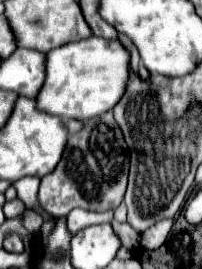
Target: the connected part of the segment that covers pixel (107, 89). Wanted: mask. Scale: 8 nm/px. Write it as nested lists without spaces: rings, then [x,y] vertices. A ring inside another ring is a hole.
[[[90,36],[86,40],[70,42],[66,46],[54,48],[46,54],[46,82],[40,94],[36,96],[36,102],[38,108],[44,110],[46,114],[60,116],[60,118],[76,118],[86,122],[88,118],[96,118],[100,114],[110,112],[116,106],[116,102],[120,102],[128,86],[128,78],[130,78],[130,52],[124,48],[124,44],[118,38],[104,40],[100,36]]]

